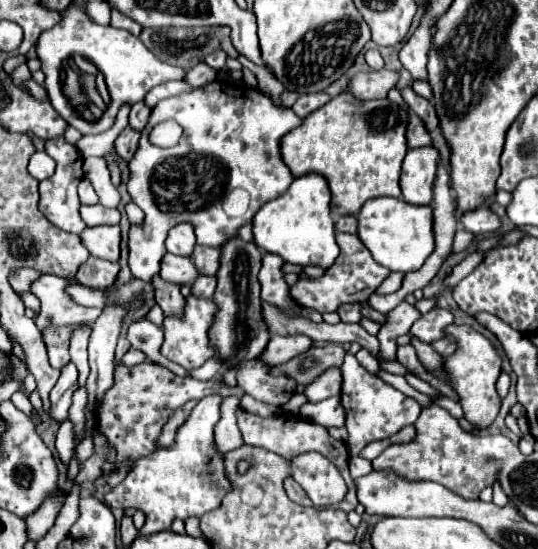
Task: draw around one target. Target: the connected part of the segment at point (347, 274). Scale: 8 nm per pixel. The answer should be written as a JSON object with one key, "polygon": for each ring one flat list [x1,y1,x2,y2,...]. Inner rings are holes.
{"polygon":[[337,233,337,245,341,249,337,261,327,269,321,279,303,279,303,289,297,289,297,303,309,309,317,309,319,313,337,311,345,303,365,303,369,295,391,275,387,267,381,267,371,255,369,249,363,247,357,235]]}

